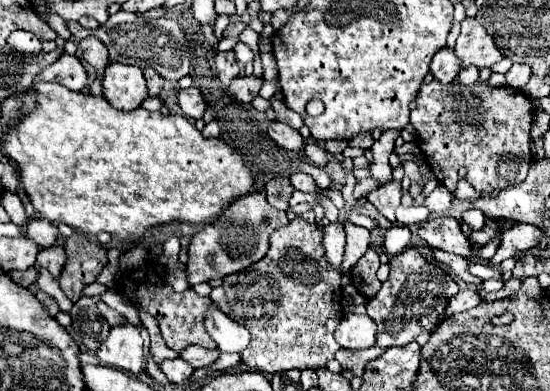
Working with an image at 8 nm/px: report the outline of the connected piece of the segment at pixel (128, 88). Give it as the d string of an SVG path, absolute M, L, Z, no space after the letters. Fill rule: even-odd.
M109 63L103 77L105 99L121 111L133 111L149 97L145 87L145 77L139 67L129 67L121 63Z

